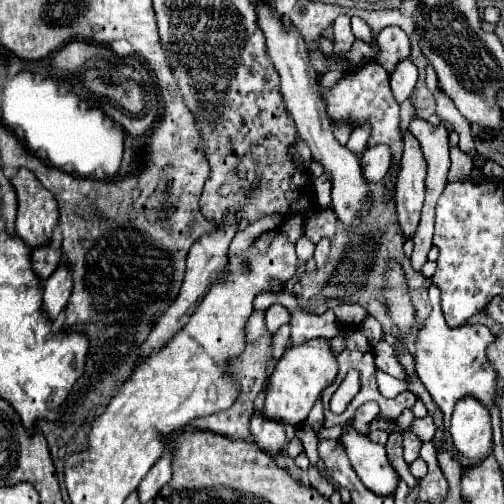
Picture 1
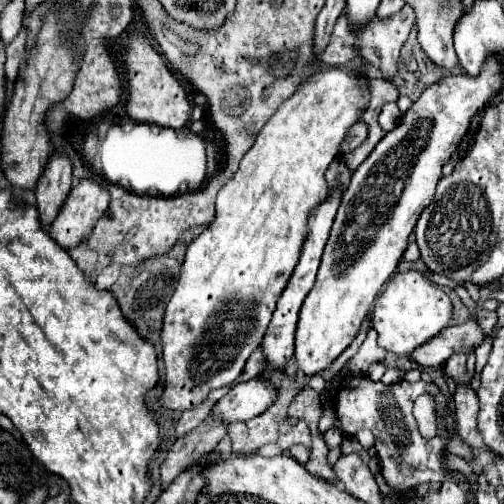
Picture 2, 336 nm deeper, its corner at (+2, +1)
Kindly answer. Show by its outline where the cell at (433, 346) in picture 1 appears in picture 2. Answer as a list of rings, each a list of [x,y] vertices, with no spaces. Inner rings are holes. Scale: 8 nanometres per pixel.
[[[408,270],[398,272],[388,280],[388,284],[384,286],[382,294],[374,304],[370,326],[378,332],[378,346],[398,356],[406,356],[410,354],[410,350],[422,346],[422,342],[428,342],[428,338],[434,338],[434,334],[446,328],[450,320],[452,304],[448,294],[436,288],[426,274],[418,270]]]

